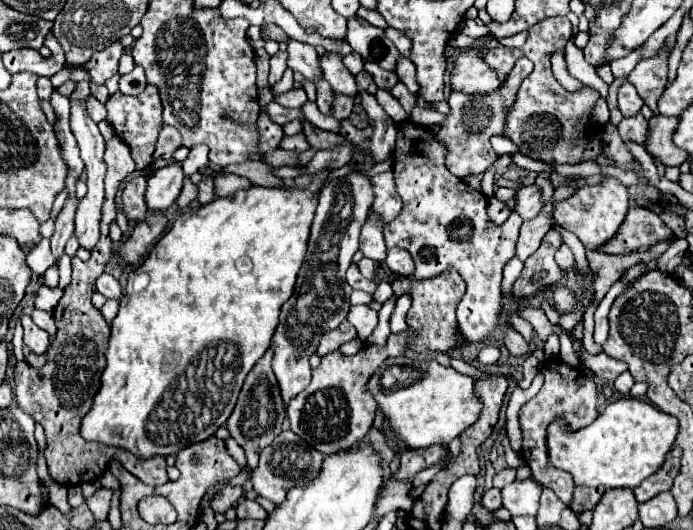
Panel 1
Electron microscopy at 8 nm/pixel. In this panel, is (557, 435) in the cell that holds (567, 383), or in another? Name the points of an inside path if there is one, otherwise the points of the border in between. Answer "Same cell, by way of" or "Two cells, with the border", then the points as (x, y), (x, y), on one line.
Two cells, with the border (567, 425), (563, 417), (560, 416), (555, 421), (552, 421), (551, 425), (548, 425), (545, 436), (548, 463), (549, 466), (571, 473), (575, 486)

